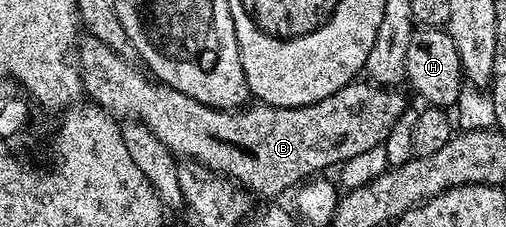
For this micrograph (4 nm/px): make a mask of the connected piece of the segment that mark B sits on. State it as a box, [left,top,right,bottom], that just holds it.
[76,34,406,201]

